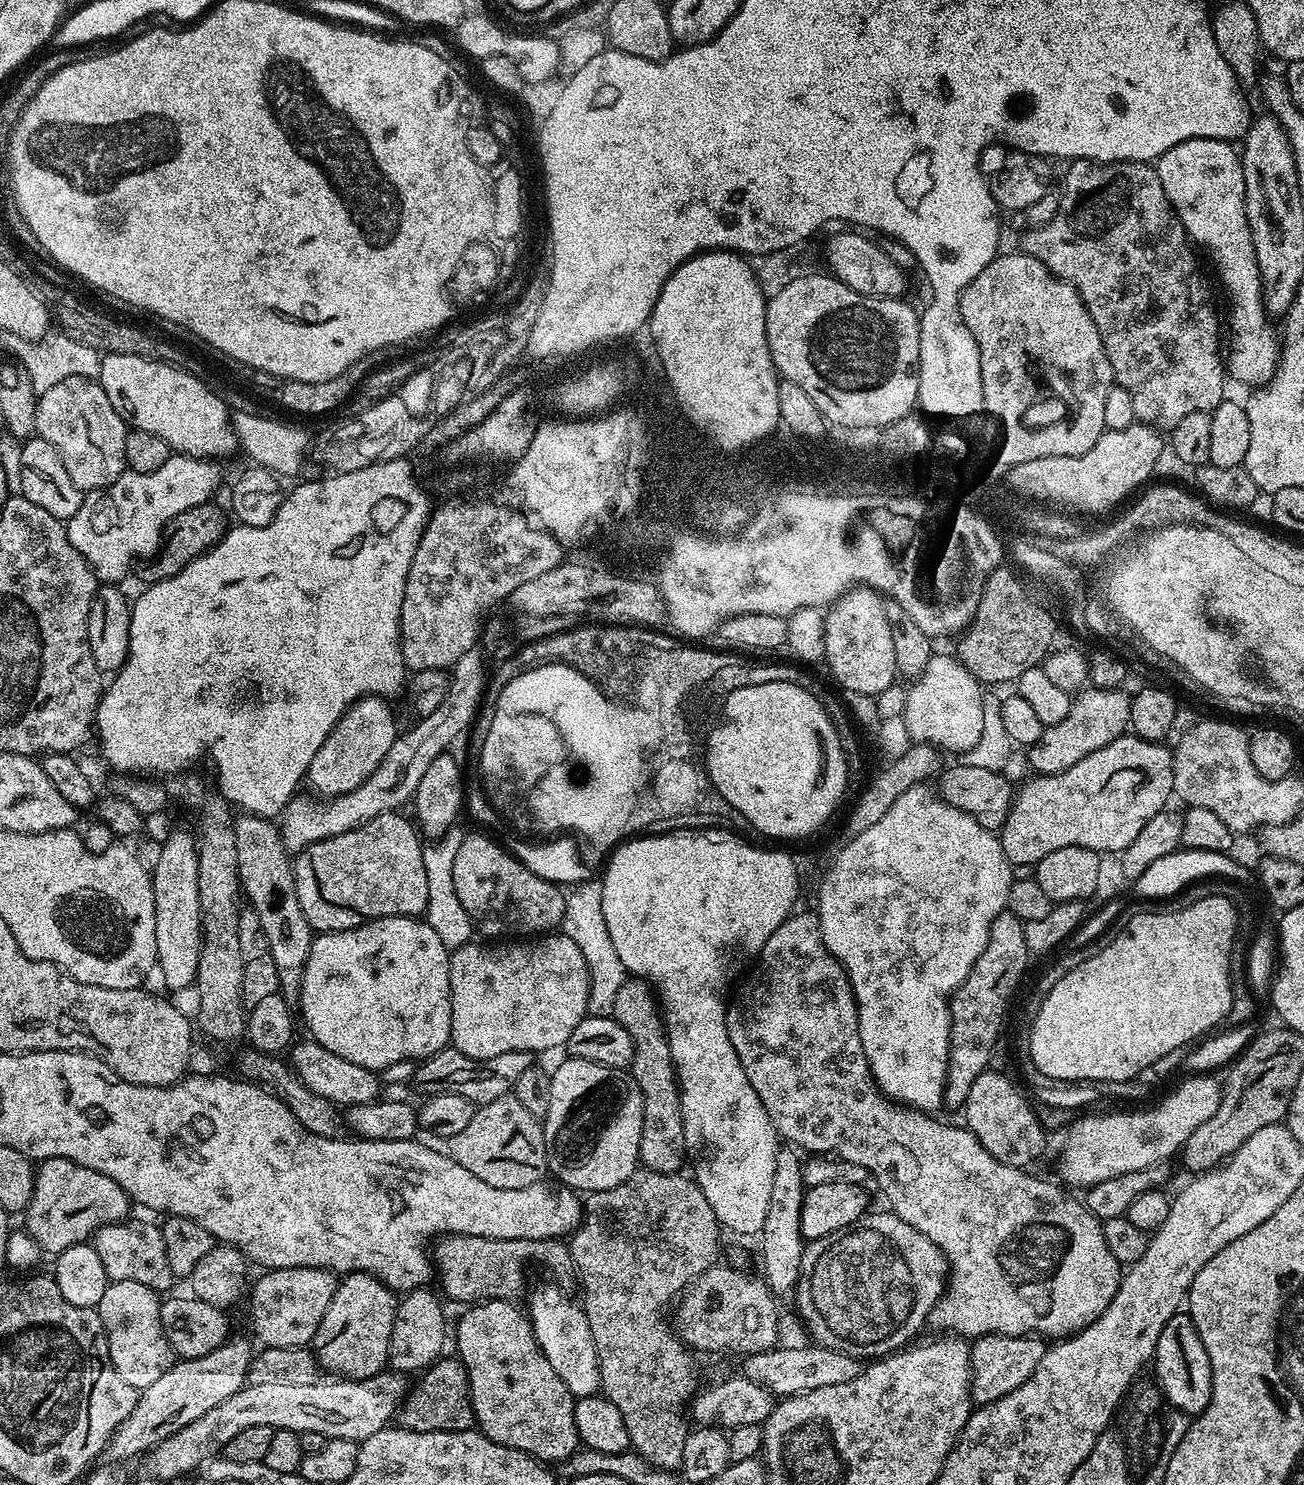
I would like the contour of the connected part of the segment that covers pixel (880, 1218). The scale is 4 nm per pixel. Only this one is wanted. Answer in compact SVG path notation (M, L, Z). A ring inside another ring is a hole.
M891 1211L874 1212L841 1232L831 1232L826 1238L813 1240L805 1247L806 1278L800 1280L794 1293L796 1308L808 1323L808 1332L816 1339L813 1341L857 1358L883 1358L903 1349L909 1343L908 1336L918 1335L920 1327L928 1324L928 1315L944 1295L950 1271L948 1259L926 1234L914 1230L914 1226L902 1222L902 1218ZM903 1324L905 1333L896 1332Z

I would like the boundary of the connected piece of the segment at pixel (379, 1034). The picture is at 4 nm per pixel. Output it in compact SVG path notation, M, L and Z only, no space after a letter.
M378 916L365 919L357 928L321 932L306 958L298 1016L304 1019L311 1039L354 1066L381 1070L403 1060L423 1062L449 1047L452 1039L450 949L427 919L415 916Z

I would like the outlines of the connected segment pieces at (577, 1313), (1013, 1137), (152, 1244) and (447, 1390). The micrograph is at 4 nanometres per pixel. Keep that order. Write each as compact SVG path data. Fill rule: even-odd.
M544 1284L526 1303L526 1315L532 1321L532 1329L536 1335L538 1346L542 1354L546 1354L546 1362L554 1366L554 1374L566 1382L566 1390L574 1398L581 1396L595 1396L600 1392L600 1367L598 1366L598 1354L594 1350L594 1338L590 1334L590 1322L586 1318L583 1307L576 1304L556 1284Z
M986 1070L982 1074L978 1074L978 1078L974 1078L974 1086L970 1086L970 1094L964 1103L962 1115L968 1119L966 1121L968 1131L978 1138L978 1142L982 1142L986 1151L994 1154L994 1158L998 1158L998 1162L1006 1162L1015 1168L1024 1168L1031 1160L1036 1160L1043 1154L1044 1128L1040 1125L1035 1110L1028 1105L1027 1098L1012 1085L1011 1078L1003 1076L1000 1072L992 1071Z
M135 1218L118 1224L107 1224L96 1231L94 1247L98 1258L102 1258L102 1266L106 1266L109 1281L142 1282L142 1286L150 1286L158 1294L167 1293L167 1288L174 1283L164 1239L157 1225Z
M443 1357L436 1361L420 1377L420 1382L409 1389L398 1413L401 1427L415 1432L467 1432L476 1424L476 1415L472 1409L472 1395L468 1389L468 1372L460 1359Z

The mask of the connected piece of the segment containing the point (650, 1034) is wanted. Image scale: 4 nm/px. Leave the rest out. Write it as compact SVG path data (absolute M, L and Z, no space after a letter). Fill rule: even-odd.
M628 978L618 990L613 1013L616 1021L628 1031L634 1042L630 1072L642 1090L644 1099L640 1163L655 1172L680 1172L683 1164L686 1164L680 1081L676 1078L676 1063L672 1060L662 1009L649 981Z

